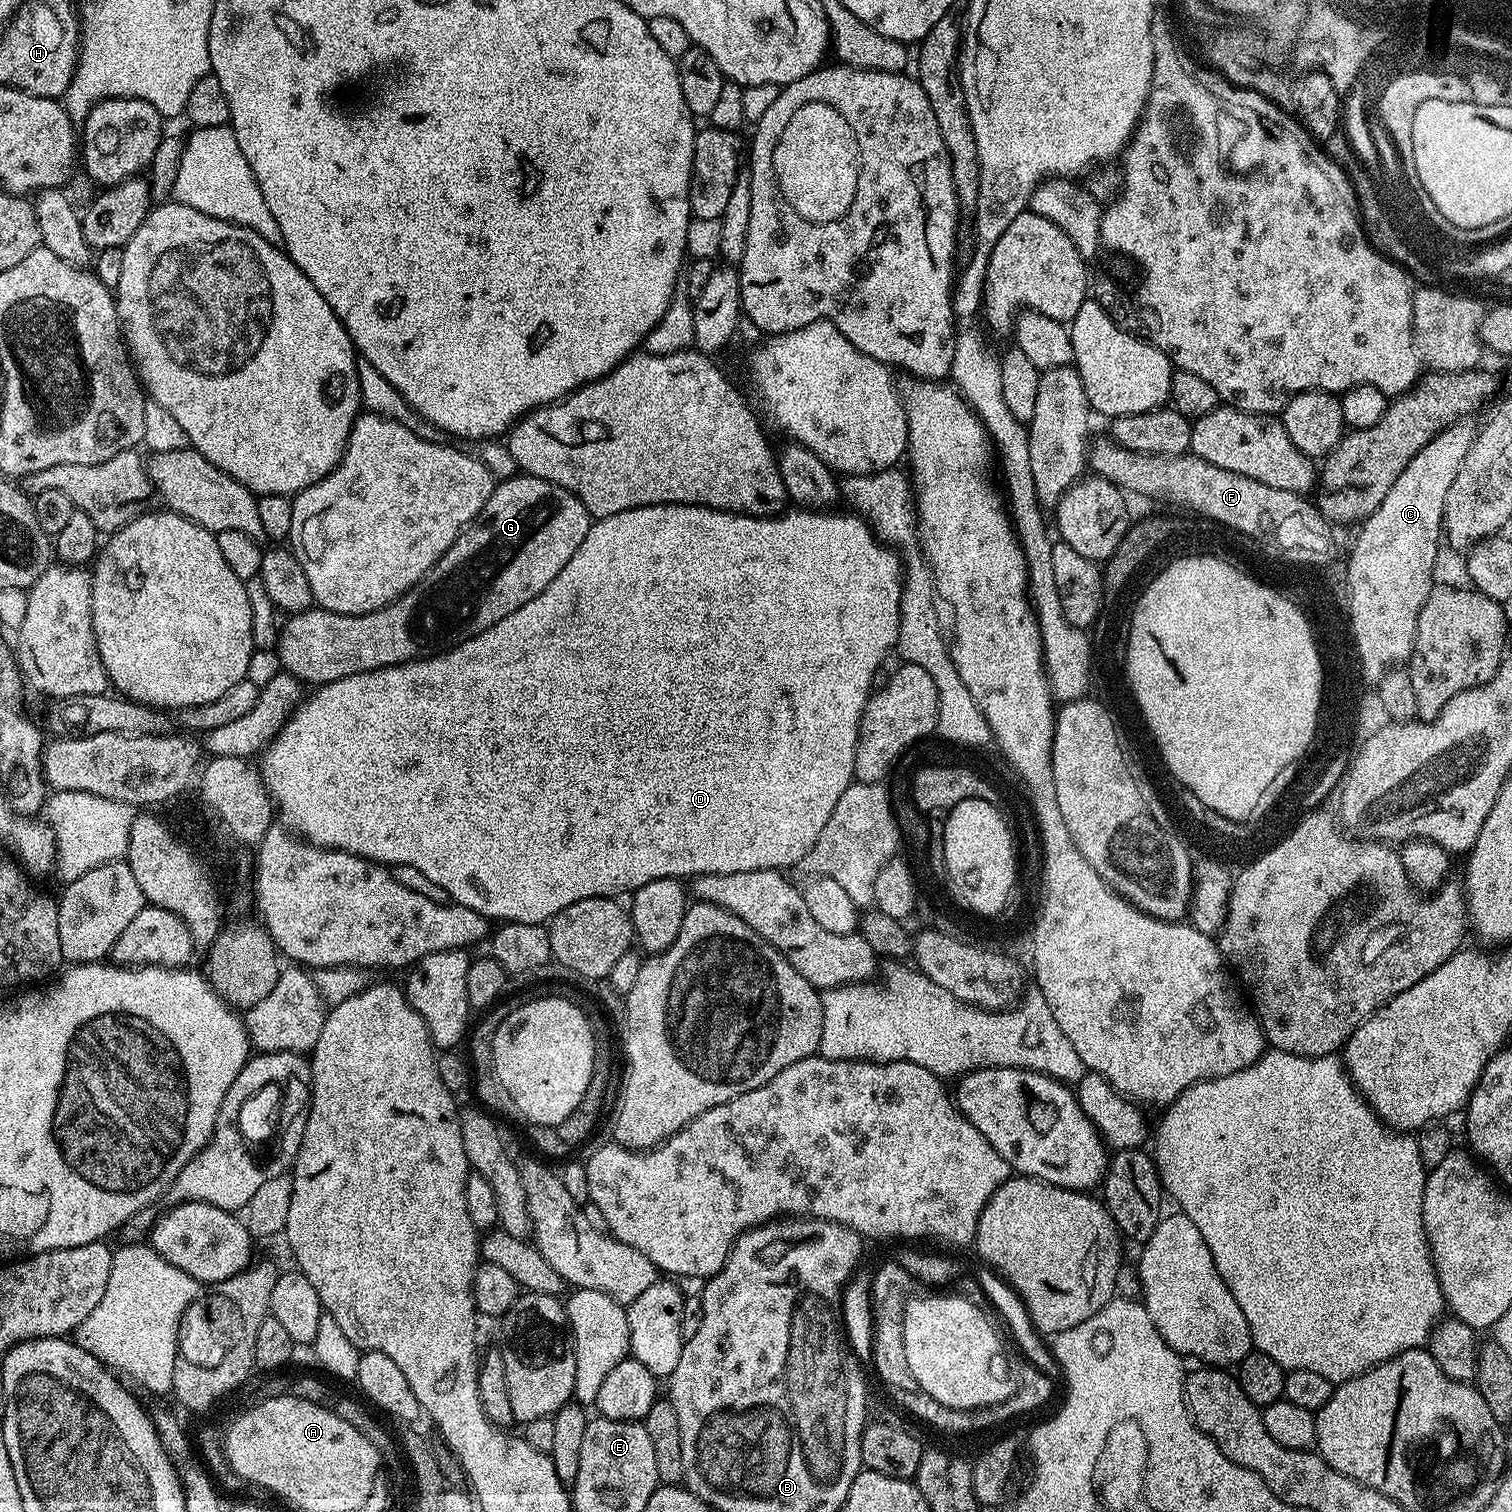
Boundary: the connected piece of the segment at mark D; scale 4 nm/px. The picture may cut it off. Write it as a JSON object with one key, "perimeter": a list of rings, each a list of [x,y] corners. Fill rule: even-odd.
{"perimeter":[[[651,504],[601,516],[592,523],[586,538],[582,538],[582,546],[574,550],[574,555],[571,556],[570,562],[566,562],[558,578],[554,578],[554,582],[550,582],[550,586],[546,586],[546,590],[542,590],[538,598],[530,598],[526,606],[518,606],[514,614],[506,614],[502,622],[494,622],[494,626],[482,630],[482,634],[474,634],[474,638],[455,644],[453,648],[441,650],[419,660],[408,660],[404,664],[386,666],[362,674],[350,674],[346,678],[319,685],[313,691],[316,692],[313,696],[311,693],[301,700],[299,706],[292,711],[290,719],[284,723],[282,730],[264,749],[258,760],[260,776],[268,787],[275,811],[280,811],[279,819],[295,835],[309,844],[317,844],[320,848],[336,848],[340,852],[375,860],[377,864],[385,866],[414,866],[414,870],[422,870],[422,874],[426,874],[430,882],[442,886],[449,901],[470,906],[470,910],[478,910],[478,914],[488,917],[489,921],[510,924],[551,922],[559,912],[566,910],[566,906],[574,906],[574,902],[582,902],[582,898],[616,898],[621,895],[619,892],[631,894],[637,888],[646,886],[646,882],[662,878],[695,878],[771,868],[788,870],[791,864],[798,863],[803,856],[805,859],[811,853],[818,842],[818,834],[822,834],[822,826],[830,822],[830,814],[834,814],[834,806],[838,806],[838,798],[842,798],[844,791],[854,783],[854,758],[856,745],[860,743],[860,719],[864,716],[868,697],[872,695],[877,683],[876,671],[879,670],[880,663],[887,658],[888,651],[891,653],[896,647],[904,589],[904,569],[899,555],[882,543],[863,515],[847,516],[844,512],[836,513],[836,510],[792,511],[796,512],[785,510],[774,516],[746,516],[738,512],[719,512],[716,508],[703,508],[700,504]]]}

